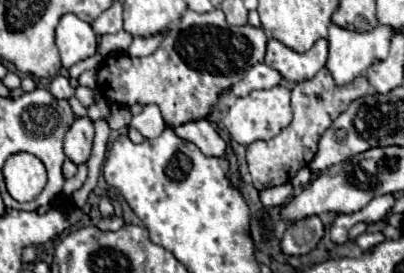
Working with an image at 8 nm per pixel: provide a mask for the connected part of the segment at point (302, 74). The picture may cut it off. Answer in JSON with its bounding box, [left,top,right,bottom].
[265,39,327,81]

